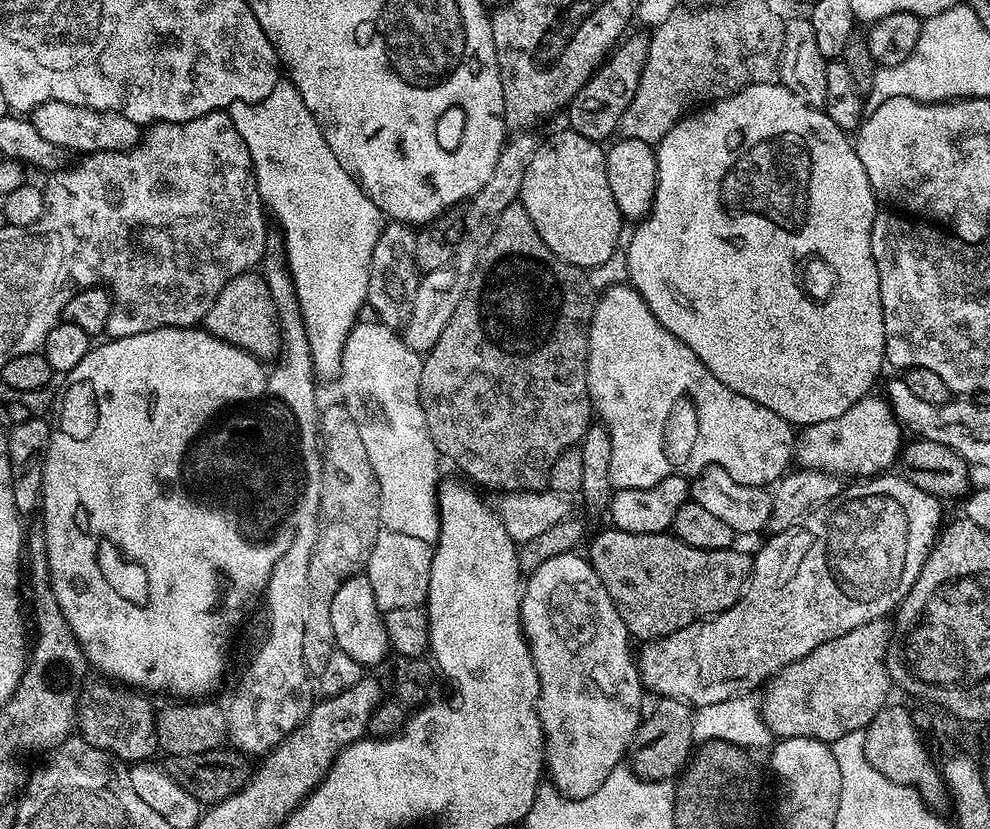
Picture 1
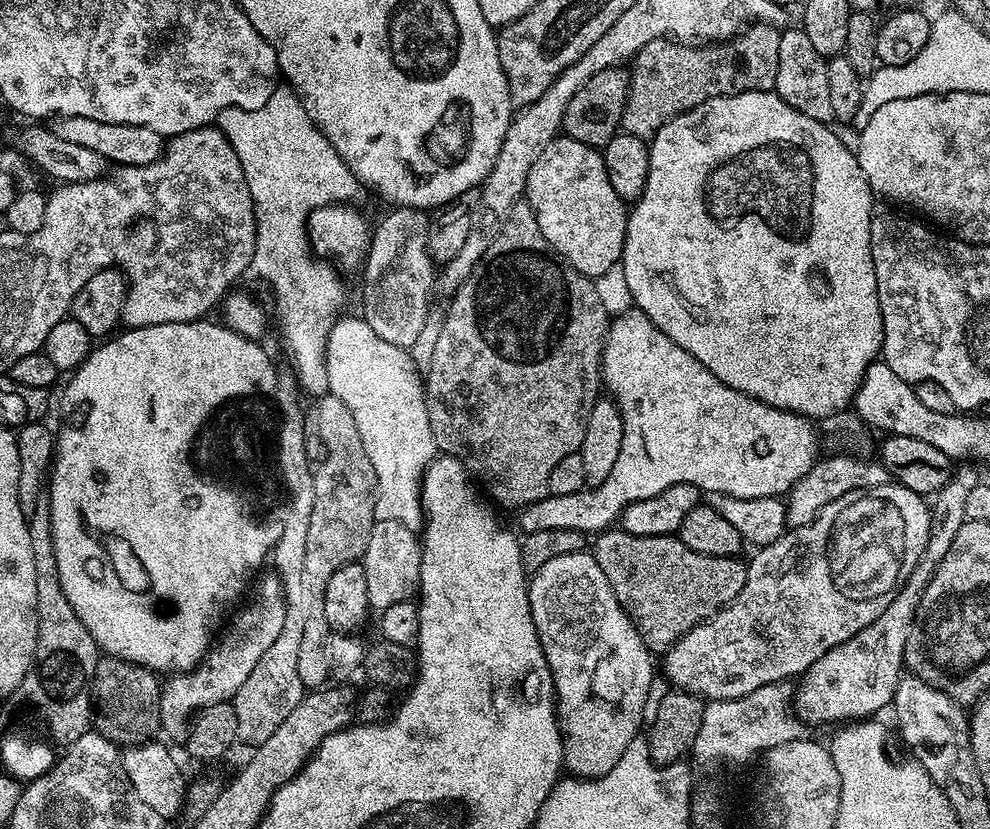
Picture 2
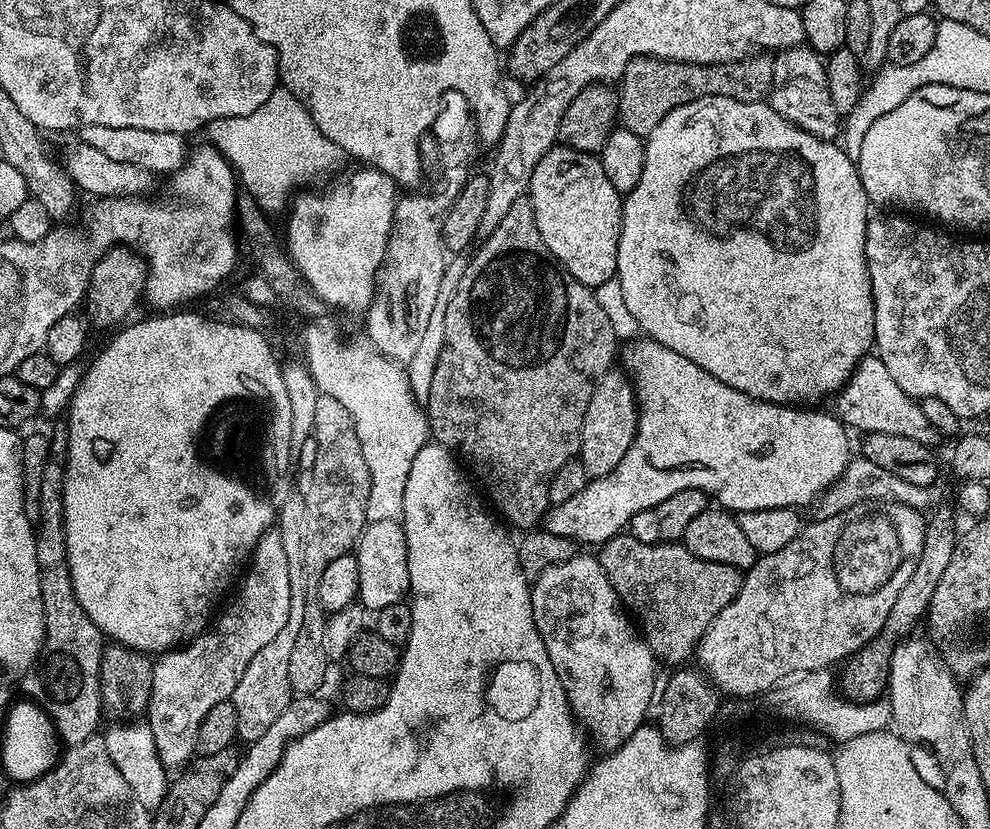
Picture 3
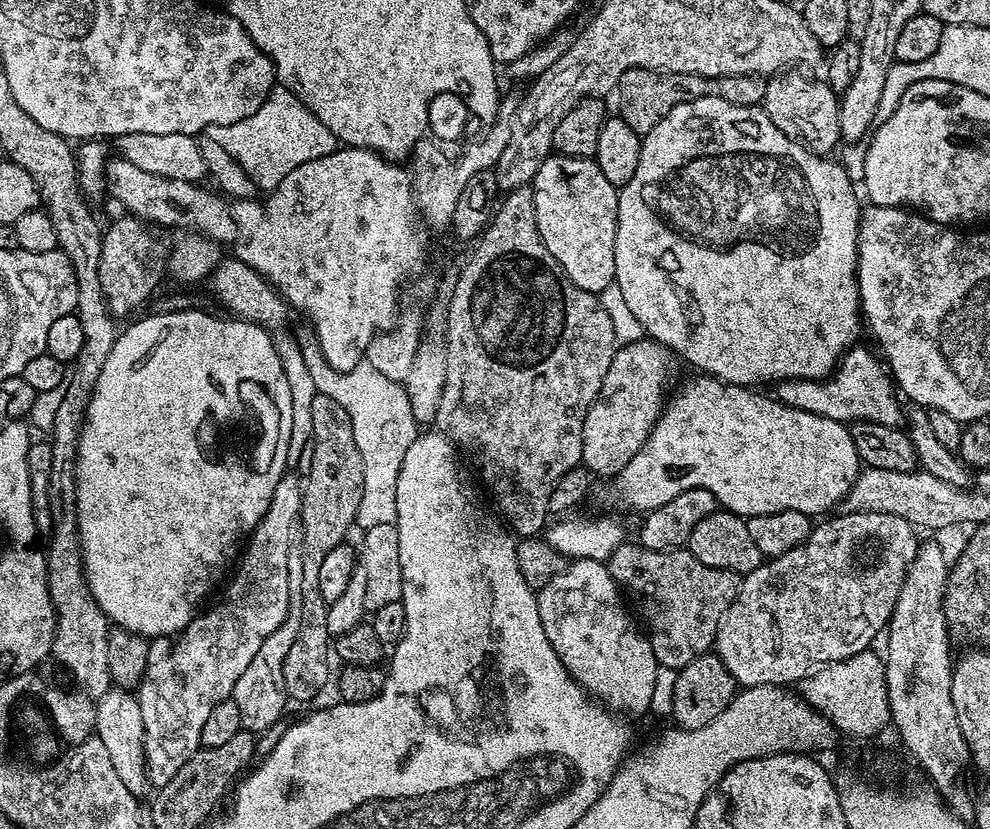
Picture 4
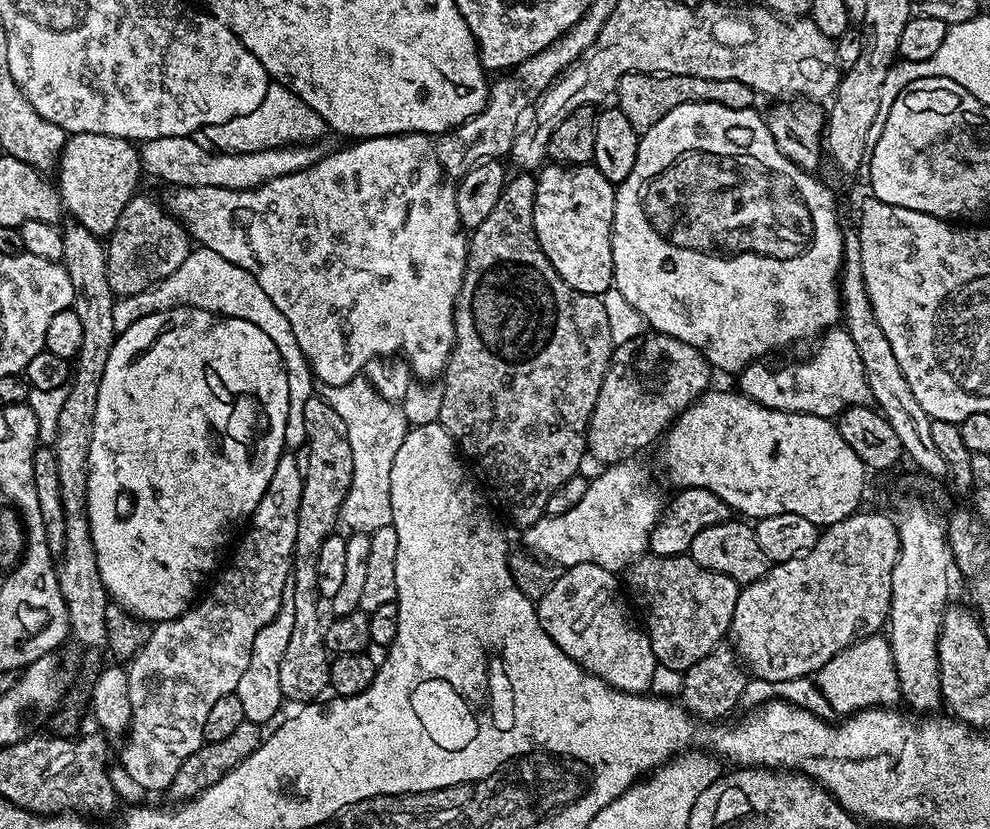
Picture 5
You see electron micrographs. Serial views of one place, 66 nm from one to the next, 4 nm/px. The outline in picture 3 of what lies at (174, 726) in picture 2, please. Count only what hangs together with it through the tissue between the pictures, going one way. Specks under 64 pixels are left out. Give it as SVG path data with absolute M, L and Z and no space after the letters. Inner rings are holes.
M279 531L262 534L250 553L247 568L236 597L220 617L217 615L200 635L183 646L170 648L155 657L146 723L154 734L160 760L169 770L183 769L197 755L196 739L202 718L218 702L232 699L234 686L246 674L246 666L250 666L254 654L269 644L278 630L286 626L286 618L290 618L293 586L290 566L286 566L286 546L282 546Z

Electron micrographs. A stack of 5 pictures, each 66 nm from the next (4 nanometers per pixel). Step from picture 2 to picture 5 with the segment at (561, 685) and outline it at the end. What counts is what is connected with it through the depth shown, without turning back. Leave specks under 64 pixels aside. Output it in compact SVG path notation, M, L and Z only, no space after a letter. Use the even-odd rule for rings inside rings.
M579 564L573 568L563 569L554 586L550 586L550 590L546 590L544 597L536 604L536 613L542 622L542 630L546 630L550 638L554 638L558 650L574 658L574 662L582 665L587 672L601 676L611 688L644 694L651 689L648 687L651 686L656 672L658 673L656 655L650 646L647 631L637 621L637 625L632 621L621 581L619 584L616 580L619 579L613 573L593 564Z

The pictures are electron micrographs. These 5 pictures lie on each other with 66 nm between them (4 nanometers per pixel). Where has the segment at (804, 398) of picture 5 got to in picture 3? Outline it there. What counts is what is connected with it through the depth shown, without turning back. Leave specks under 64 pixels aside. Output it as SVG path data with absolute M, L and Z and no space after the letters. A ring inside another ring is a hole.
M869 354L861 360L852 377L839 388L834 403L836 419L849 430L857 428L860 434L902 434L902 438L914 438L927 445L933 443L932 439L937 439L938 433L928 424L919 403L908 396L898 382L894 382L890 370L886 370L886 365L875 354Z

